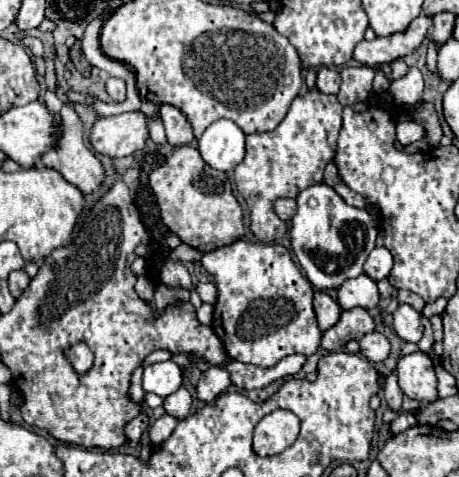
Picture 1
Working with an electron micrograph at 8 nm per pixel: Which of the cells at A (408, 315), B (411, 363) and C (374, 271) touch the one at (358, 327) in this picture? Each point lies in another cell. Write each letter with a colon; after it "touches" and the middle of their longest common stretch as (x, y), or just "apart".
A: apart
B: apart
C: apart

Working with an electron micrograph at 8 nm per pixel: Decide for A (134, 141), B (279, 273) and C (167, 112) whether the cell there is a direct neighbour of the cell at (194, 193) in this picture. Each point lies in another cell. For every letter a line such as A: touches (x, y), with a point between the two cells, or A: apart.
A: apart
B: touches (222, 246)
C: touches (182, 145)

